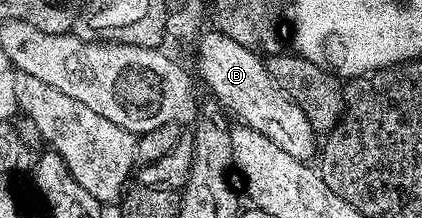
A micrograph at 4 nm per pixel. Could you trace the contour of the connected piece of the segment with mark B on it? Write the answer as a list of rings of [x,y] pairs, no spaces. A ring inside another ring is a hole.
[[[207,32],[196,41],[197,68],[201,71],[206,86],[213,91],[214,98],[223,107],[230,108],[241,119],[238,121],[244,127],[254,128],[259,134],[275,142],[279,150],[287,150],[287,154],[291,154],[296,160],[308,161],[308,156],[318,151],[318,137],[311,122],[307,122],[303,110],[299,110],[297,103],[273,81],[266,61],[258,53],[239,46],[239,42],[227,38],[221,32]]]

